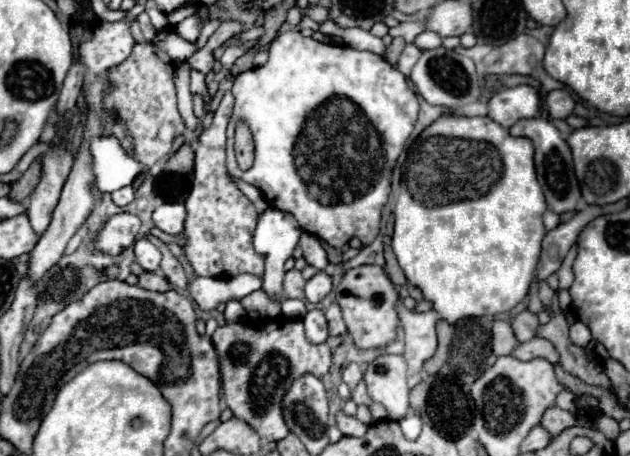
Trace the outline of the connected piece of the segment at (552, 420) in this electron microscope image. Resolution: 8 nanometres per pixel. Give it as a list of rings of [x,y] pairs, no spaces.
[[[556,407],[548,409],[548,411],[544,413],[542,421],[540,421],[540,425],[546,427],[554,437],[560,435],[564,429],[576,425],[576,423],[578,423],[578,417],[576,417],[576,415],[572,415],[572,413],[568,413],[568,411],[562,411],[562,409],[556,409]]]

